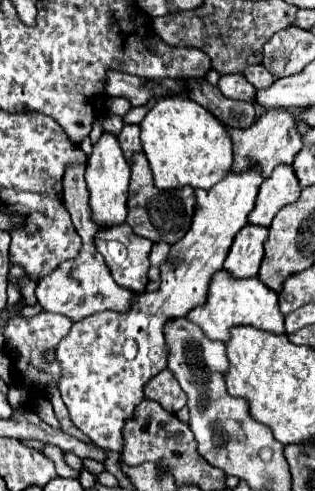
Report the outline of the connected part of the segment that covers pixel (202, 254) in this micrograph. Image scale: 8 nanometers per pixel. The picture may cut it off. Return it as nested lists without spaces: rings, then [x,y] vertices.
[[[250,165],[246,171],[234,171],[230,169],[220,183],[216,183],[212,189],[196,189],[196,213],[192,217],[192,225],[188,233],[182,237],[182,241],[174,243],[170,251],[170,261],[174,265],[162,265],[162,283],[160,289],[154,295],[138,295],[134,299],[128,313],[118,311],[106,311],[106,313],[94,313],[78,323],[72,325],[66,339],[58,345],[58,361],[62,363],[62,379],[60,379],[60,395],[70,411],[70,417],[74,425],[86,433],[96,447],[110,449],[110,451],[122,451],[122,425],[128,417],[134,415],[136,405],[144,399],[144,385],[156,377],[160,371],[166,369],[165,336],[163,335],[164,323],[168,319],[186,317],[186,311],[194,309],[196,305],[204,303],[208,293],[208,283],[212,275],[222,267],[230,245],[236,237],[236,233],[248,223],[248,215],[254,209],[258,187],[262,185],[264,175],[258,165]]]

